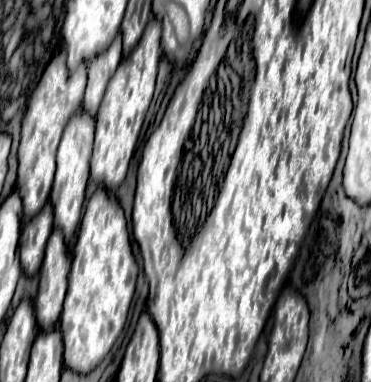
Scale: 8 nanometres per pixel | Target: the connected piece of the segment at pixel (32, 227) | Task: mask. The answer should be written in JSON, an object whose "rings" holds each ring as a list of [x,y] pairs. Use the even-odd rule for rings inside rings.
{"rings":[[[45,205],[43,211],[35,215],[21,231],[19,257],[27,277],[33,277],[39,273],[43,255],[45,255],[45,241],[49,239],[51,231],[53,231],[53,209],[51,205]]]}

